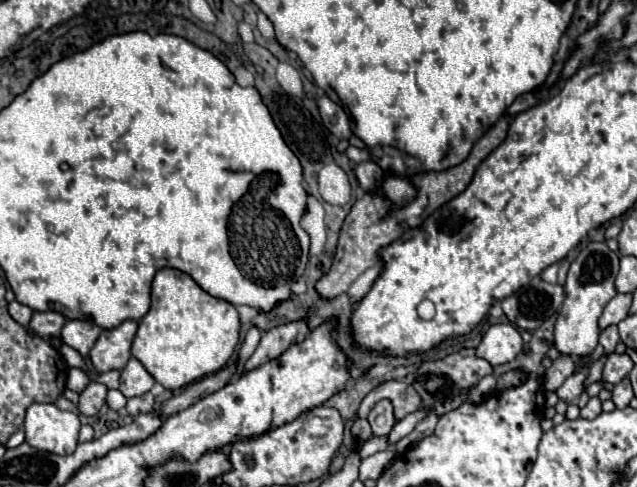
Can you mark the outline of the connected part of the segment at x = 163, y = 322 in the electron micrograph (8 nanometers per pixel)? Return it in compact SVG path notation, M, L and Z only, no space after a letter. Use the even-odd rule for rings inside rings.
M165 267L155 273L155 279L151 283L151 309L139 321L139 329L135 333L131 351L133 357L139 359L141 365L145 365L145 369L157 383L161 383L165 389L181 389L201 377L217 373L229 363L237 343L239 343L239 313L229 301L205 293L187 273L179 269Z

